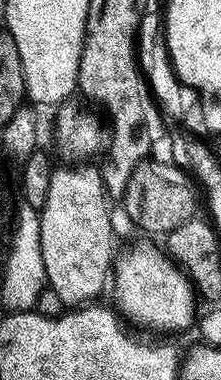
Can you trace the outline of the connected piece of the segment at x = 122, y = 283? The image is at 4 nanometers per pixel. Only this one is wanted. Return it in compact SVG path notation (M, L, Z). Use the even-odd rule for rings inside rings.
M135 247L114 264L113 285L115 281L118 310L128 320L131 318L133 322L152 327L155 331L183 331L191 322L191 326L196 322L197 292L179 265L160 248L159 251L155 247Z

